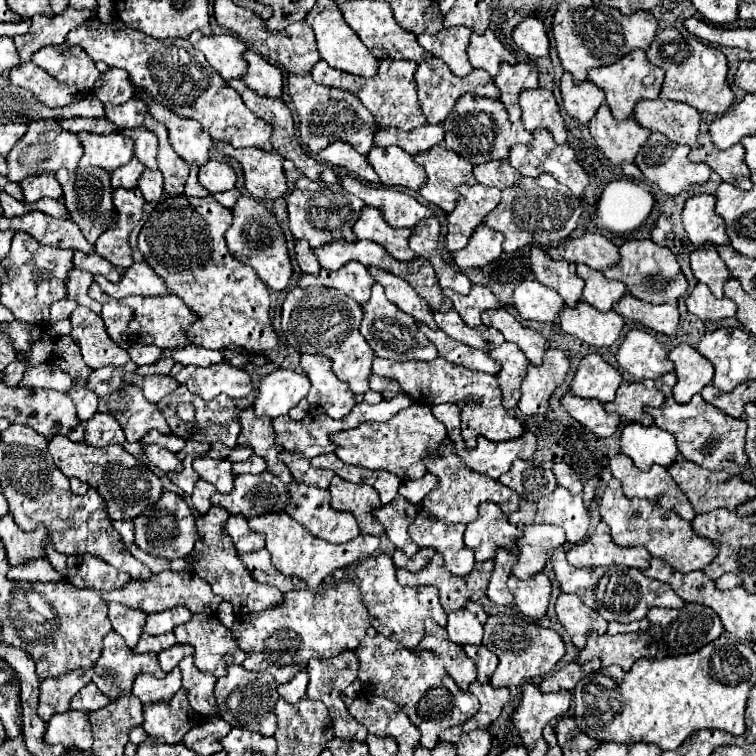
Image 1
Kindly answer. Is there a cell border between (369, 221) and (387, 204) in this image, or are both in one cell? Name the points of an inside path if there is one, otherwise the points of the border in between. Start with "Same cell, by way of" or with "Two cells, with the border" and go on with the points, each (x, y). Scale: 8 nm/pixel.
Two cells, with the border (367, 205), (378, 208), (381, 215), (384, 216), (386, 222), (392, 228), (413, 229)

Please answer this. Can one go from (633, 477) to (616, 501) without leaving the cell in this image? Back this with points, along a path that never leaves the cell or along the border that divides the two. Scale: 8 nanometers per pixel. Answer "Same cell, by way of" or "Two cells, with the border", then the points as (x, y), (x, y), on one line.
Two cells, with the border (613, 477), (621, 482), (622, 490), (629, 499), (645, 498), (650, 500), (650, 502), (659, 504), (662, 508), (676, 512), (678, 516), (691, 523)

